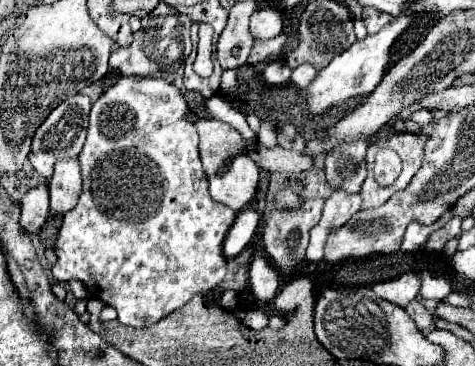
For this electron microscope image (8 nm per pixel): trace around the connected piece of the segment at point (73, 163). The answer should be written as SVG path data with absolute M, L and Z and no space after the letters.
M78 158L58 160L54 166L54 176L48 182L50 190L50 212L54 216L64 216L78 204L82 192L82 176Z

